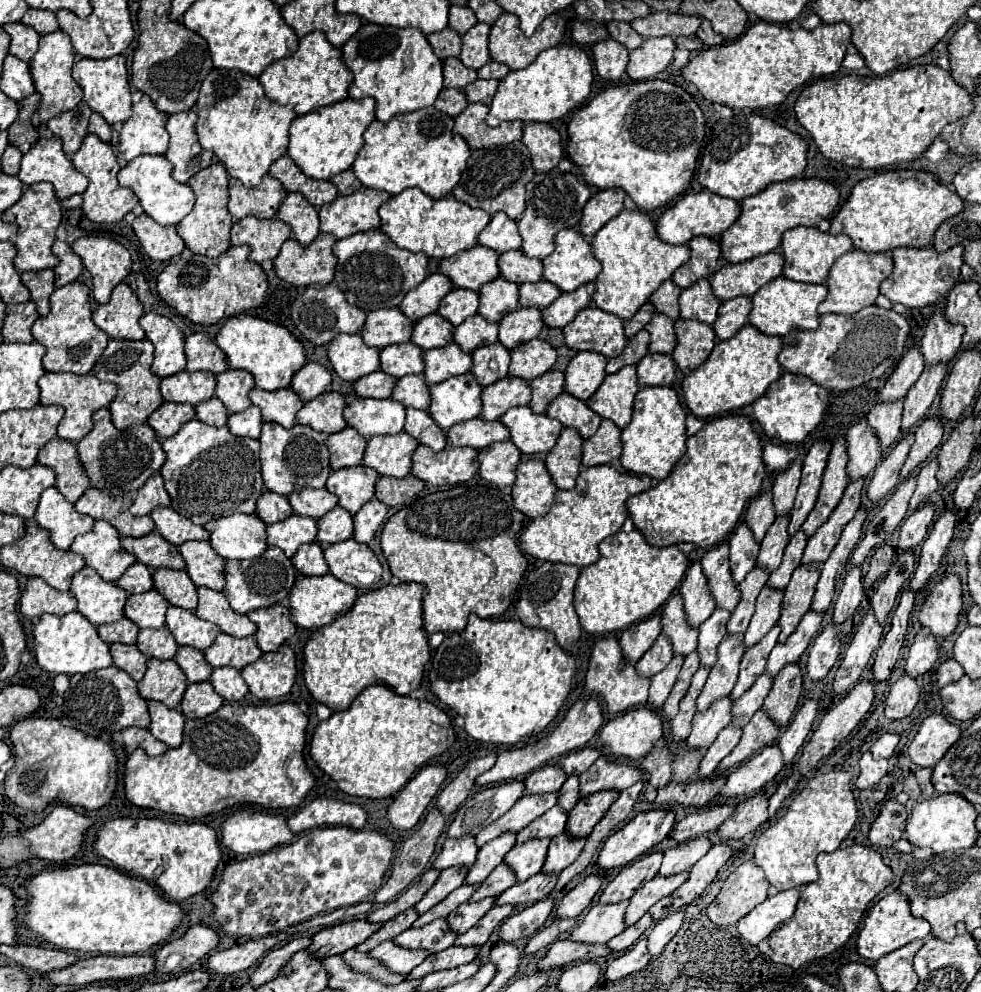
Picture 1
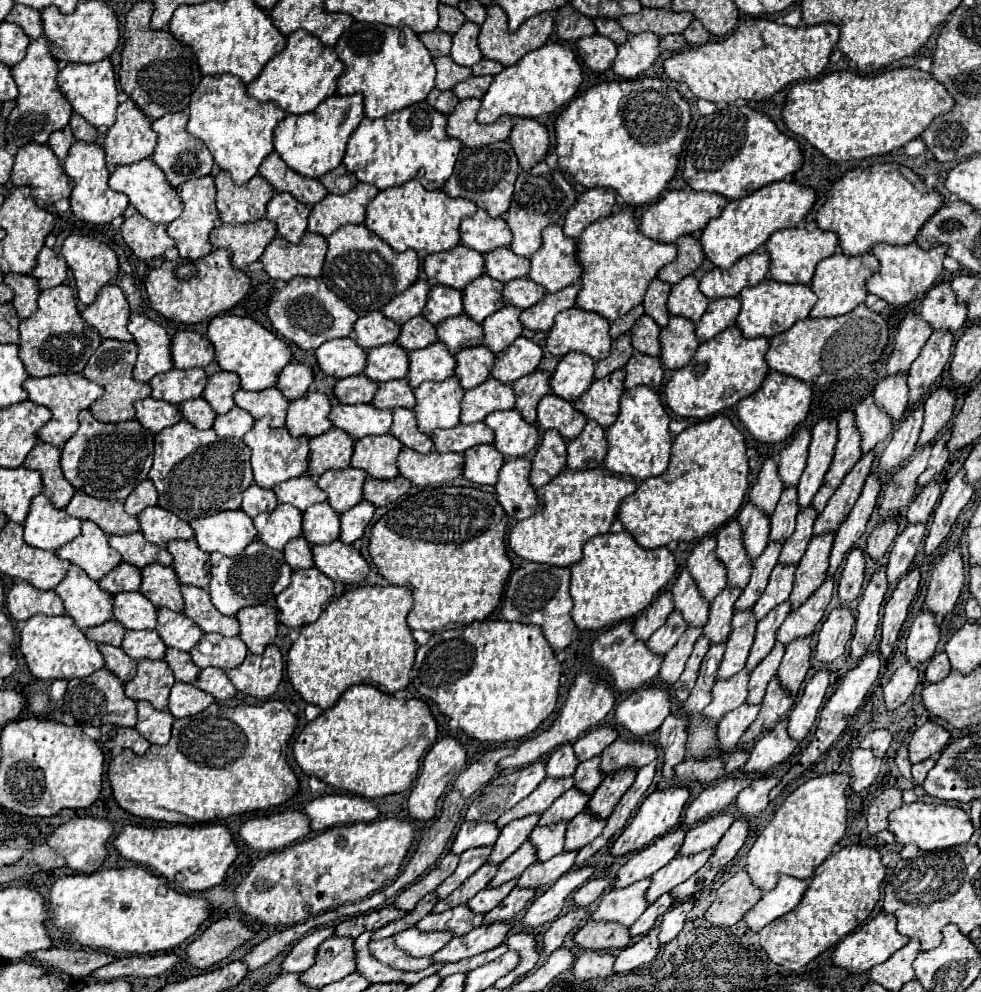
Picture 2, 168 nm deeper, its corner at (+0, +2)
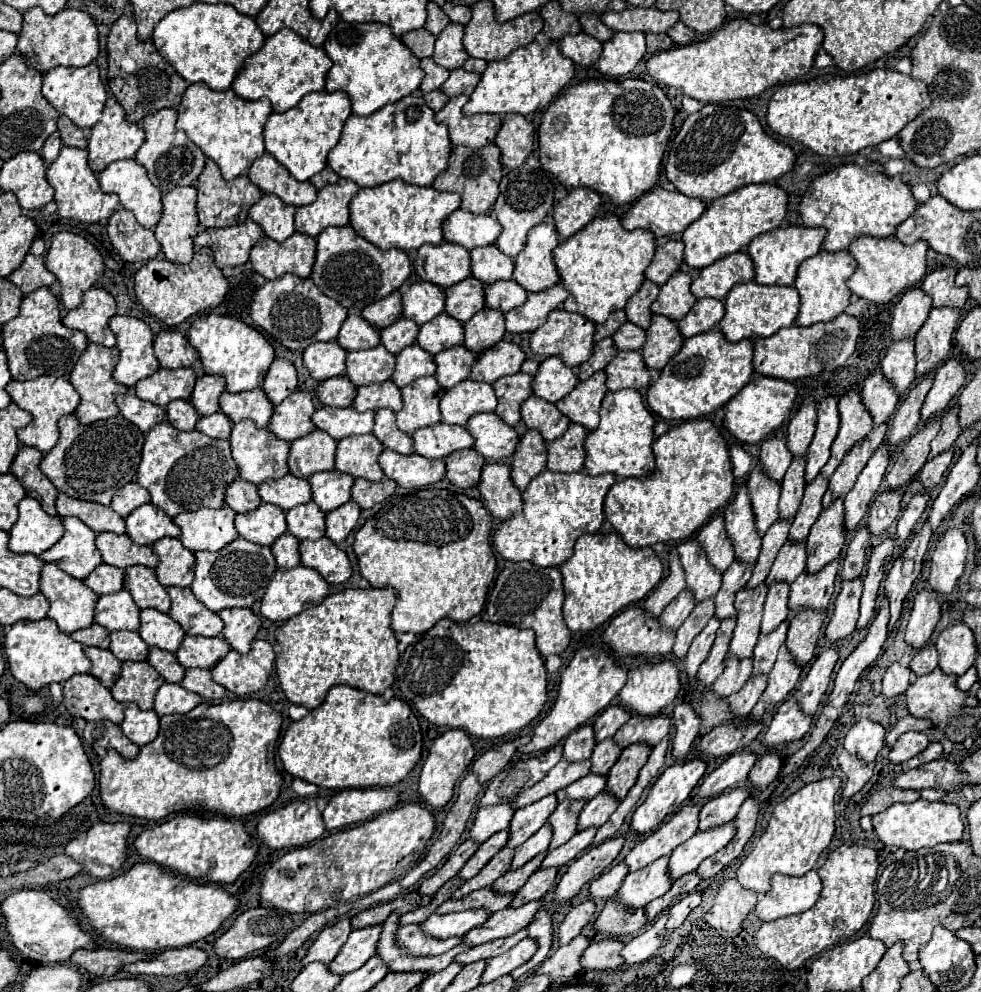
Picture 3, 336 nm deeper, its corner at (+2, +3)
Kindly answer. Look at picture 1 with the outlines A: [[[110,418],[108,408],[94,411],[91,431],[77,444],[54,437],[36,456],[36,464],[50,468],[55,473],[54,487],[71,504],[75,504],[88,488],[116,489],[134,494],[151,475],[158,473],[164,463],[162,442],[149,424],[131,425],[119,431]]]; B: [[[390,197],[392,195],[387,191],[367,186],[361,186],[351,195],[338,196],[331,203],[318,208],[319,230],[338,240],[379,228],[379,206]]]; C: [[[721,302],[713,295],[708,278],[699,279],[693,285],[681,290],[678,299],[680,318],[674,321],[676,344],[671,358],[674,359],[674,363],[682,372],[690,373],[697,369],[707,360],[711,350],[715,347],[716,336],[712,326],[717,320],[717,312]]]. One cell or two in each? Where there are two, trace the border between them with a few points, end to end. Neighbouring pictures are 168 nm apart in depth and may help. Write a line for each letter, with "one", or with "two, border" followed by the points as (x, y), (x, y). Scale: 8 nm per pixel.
A: two, border (76, 444), (75, 457), (86, 475), (90, 487)
B: one
C: two, border (680, 318), (696, 319), (711, 326)

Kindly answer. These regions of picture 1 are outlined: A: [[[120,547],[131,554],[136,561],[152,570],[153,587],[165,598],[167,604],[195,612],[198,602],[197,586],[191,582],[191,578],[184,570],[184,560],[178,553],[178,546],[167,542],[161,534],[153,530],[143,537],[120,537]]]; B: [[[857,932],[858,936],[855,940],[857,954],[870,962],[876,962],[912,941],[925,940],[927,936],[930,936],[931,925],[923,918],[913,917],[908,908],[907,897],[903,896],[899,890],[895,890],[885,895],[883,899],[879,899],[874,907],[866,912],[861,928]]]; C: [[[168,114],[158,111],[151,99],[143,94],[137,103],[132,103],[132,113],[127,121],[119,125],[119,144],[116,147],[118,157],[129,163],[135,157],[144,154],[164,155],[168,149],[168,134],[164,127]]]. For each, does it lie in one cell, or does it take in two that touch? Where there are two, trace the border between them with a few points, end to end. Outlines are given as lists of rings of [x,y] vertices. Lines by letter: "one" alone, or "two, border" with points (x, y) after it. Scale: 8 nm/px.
A: two, border (152, 570), (160, 567), (183, 570)
B: one
C: one

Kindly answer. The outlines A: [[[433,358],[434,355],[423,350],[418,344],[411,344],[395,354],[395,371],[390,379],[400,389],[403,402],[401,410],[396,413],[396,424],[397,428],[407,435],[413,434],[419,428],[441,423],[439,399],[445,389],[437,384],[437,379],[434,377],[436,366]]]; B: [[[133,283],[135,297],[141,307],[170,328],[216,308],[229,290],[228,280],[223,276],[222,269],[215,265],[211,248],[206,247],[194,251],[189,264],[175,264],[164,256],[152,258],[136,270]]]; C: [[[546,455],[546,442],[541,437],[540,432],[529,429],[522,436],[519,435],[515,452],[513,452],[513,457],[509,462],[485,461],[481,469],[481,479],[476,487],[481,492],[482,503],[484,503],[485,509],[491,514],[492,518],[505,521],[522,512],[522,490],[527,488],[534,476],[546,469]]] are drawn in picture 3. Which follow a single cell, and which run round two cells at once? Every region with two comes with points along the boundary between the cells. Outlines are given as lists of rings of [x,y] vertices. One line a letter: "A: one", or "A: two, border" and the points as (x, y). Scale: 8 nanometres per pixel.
A: two, border (433, 375), (421, 376), (400, 389)
B: one
C: two, border (509, 462), (510, 479), (521, 491)

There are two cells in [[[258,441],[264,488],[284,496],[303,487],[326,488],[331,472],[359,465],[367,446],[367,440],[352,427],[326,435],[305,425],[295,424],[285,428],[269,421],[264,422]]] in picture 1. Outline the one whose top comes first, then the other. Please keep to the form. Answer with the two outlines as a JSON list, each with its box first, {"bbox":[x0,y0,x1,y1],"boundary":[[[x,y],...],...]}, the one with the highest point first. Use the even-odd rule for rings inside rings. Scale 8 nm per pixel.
[{"bbox":[259,421,331,496],"boundary":[[[266,421],[261,428],[259,460],[261,477],[263,478],[264,488],[278,495],[289,496],[295,489],[303,487],[326,488],[326,482],[331,475],[331,466],[329,465],[329,451],[325,446],[326,434],[318,433],[311,427],[295,424],[293,427],[285,428],[279,426],[279,423]]]},{"bbox":[325,427,367,471],"boundary":[[[345,427],[338,433],[326,435],[325,446],[329,451],[331,470],[338,471],[361,463],[367,440],[356,429]]]}]

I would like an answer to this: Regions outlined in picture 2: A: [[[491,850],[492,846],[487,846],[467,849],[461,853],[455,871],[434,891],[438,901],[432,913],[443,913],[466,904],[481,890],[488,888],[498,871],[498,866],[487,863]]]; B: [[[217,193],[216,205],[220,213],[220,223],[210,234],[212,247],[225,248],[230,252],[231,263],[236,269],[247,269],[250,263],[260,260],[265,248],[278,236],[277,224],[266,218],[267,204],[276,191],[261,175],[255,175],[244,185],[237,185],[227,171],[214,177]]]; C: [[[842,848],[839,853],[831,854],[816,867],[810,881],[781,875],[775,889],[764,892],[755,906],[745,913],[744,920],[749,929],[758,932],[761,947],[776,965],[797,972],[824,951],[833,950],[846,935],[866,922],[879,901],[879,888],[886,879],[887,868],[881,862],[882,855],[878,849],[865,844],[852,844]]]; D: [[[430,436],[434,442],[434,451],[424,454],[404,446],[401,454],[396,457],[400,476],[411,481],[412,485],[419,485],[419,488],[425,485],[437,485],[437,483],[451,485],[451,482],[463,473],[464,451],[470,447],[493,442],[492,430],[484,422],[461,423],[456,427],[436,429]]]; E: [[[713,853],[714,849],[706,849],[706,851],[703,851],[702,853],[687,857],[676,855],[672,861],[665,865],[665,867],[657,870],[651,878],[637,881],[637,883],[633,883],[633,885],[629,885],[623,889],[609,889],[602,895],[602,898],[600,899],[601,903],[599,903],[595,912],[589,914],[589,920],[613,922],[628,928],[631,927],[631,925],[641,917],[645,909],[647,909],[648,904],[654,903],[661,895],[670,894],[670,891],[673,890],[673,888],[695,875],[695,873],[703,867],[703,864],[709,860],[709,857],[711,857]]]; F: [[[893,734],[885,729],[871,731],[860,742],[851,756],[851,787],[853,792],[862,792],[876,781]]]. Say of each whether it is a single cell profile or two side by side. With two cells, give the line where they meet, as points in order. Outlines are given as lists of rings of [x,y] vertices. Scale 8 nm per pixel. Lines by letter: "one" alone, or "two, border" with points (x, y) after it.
A: two, border (486, 862), (447, 896), (438, 900)
B: two, border (265, 218), (246, 222), (220, 223)
C: two, border (809, 881), (796, 905), (790, 911), (769, 922), (758, 932)
D: two, border (434, 451), (448, 451), (462, 453)
E: two, border (650, 878), (644, 892), (644, 899), (647, 904)
F: two, border (859, 747), (867, 747), (876, 756), (884, 758)

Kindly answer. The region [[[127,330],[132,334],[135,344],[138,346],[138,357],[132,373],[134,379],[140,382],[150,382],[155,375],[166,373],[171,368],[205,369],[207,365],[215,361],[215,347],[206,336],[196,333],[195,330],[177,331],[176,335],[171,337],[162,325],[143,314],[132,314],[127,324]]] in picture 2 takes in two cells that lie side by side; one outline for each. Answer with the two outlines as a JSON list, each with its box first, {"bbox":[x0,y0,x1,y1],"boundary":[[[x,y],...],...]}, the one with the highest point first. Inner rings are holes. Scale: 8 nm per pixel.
[{"bbox":[127,314,174,382],"boundary":[[[132,314],[127,324],[138,346],[138,357],[132,369],[134,379],[150,382],[155,375],[174,368],[171,355],[172,338],[166,329],[143,314]]]},{"bbox":[171,330,215,370],"boundary":[[[195,330],[177,331],[172,336],[171,355],[174,368],[186,370],[193,368],[205,369],[215,361],[215,347],[206,336]]]}]

